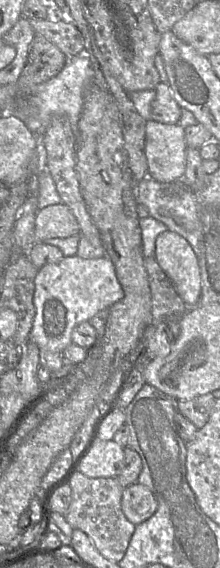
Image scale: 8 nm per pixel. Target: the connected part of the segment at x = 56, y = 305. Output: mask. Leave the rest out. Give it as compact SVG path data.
M76 254L70 257L64 256L59 263L44 265L35 277L33 297L35 316L31 329L31 341L37 344L39 349L62 353L72 343L71 334L78 324L88 322L98 311L108 309L123 297L124 291L117 279L114 264L107 255L95 259L84 259Z

